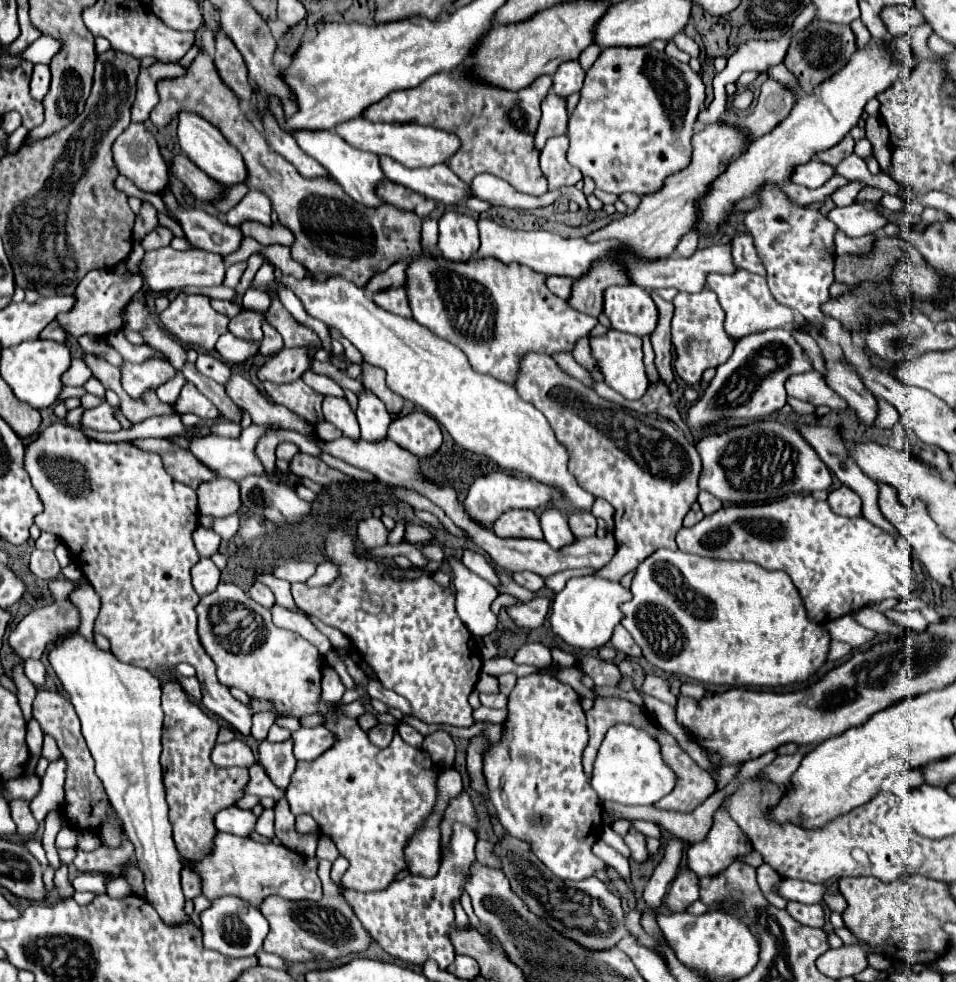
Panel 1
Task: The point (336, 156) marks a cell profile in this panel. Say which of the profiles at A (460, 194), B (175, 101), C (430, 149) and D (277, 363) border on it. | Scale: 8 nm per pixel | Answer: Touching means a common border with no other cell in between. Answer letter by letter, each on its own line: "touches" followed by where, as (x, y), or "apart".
A: touches (381, 167)
B: touches (350, 195)
C: touches (352, 146)
D: apart

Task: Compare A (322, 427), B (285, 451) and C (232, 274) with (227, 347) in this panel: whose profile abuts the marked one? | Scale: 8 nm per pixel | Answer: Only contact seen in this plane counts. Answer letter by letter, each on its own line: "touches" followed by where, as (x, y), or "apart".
A: apart
B: apart
C: apart

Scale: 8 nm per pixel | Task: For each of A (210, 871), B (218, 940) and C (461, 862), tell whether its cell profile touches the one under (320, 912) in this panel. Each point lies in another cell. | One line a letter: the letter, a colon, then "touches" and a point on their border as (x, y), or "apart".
A: touches (300, 900)
B: touches (268, 925)
C: touches (358, 918)

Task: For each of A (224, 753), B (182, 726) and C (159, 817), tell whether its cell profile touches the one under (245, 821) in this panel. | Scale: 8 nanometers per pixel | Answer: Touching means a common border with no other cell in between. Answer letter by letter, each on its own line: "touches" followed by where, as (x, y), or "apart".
A: apart
B: touches (215, 813)
C: apart

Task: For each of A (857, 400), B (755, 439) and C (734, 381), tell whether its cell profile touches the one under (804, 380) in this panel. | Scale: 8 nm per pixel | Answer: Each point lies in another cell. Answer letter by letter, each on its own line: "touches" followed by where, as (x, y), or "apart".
A: touches (835, 391)
B: apart
C: touches (793, 375)

